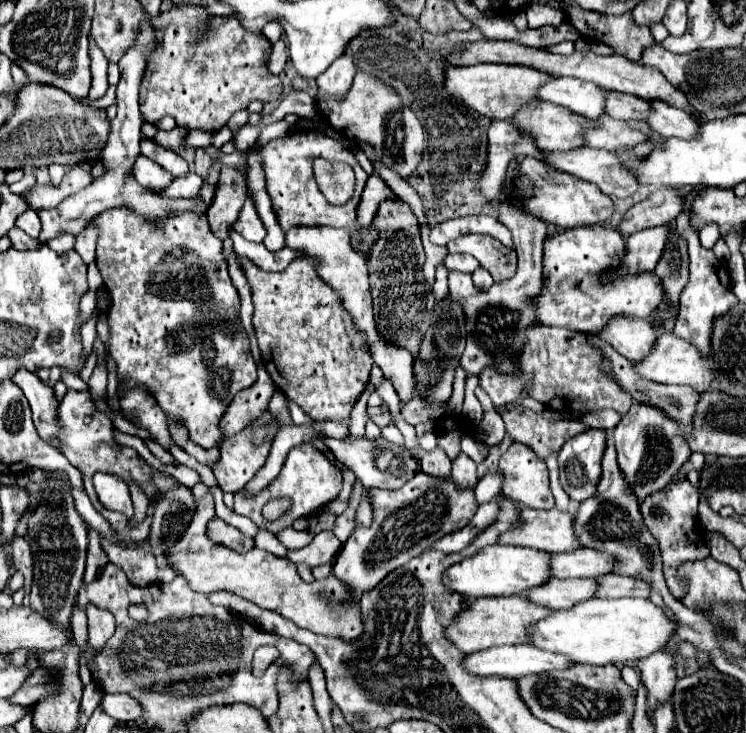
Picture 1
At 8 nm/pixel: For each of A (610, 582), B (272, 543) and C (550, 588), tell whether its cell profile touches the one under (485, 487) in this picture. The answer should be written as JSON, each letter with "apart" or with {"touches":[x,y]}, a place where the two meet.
{"A":"apart","B":"apart","C":"apart"}

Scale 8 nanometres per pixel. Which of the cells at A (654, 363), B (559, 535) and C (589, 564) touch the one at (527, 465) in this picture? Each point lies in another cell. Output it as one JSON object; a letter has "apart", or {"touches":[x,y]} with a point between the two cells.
{"A":"apart","B":{"touches":[539,508]},"C":"apart"}

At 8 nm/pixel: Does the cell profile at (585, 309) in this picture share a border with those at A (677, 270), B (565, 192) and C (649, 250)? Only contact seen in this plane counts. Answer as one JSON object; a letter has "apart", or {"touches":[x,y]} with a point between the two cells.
{"A":{"touches":[664,290]},"B":{"touches":[578,226]},"C":{"touches":[635,274]}}

